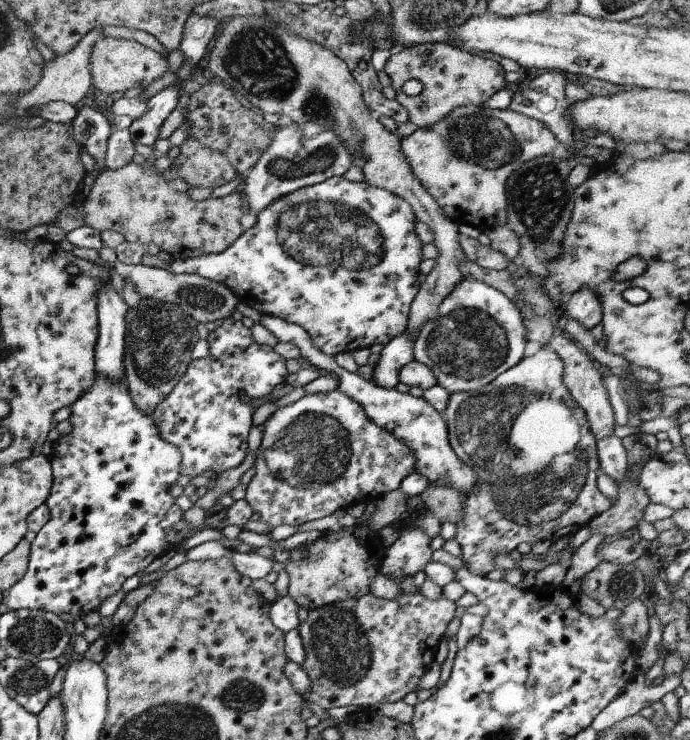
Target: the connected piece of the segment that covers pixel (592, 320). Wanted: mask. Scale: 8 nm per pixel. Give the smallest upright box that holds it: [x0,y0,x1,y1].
[560,288,601,330]

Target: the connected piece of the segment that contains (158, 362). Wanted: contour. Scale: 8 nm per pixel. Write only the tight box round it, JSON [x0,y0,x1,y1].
[123,298,198,416]

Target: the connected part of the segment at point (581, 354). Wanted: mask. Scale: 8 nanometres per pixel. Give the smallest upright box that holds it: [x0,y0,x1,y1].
[545,332,613,440]

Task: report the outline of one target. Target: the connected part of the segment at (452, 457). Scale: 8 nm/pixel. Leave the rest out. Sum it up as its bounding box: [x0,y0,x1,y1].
[259,315,476,496]

